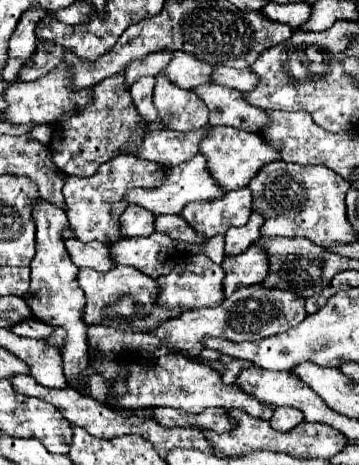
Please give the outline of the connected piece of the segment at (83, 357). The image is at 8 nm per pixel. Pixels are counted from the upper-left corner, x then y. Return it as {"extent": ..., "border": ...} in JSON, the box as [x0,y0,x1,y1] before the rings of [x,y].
{"extent":[24,200,90,388],"border":[[[42,200],[34,206],[34,222],[36,222],[36,256],[30,264],[32,284],[24,298],[26,298],[26,304],[32,308],[32,314],[40,322],[46,322],[50,326],[60,326],[66,330],[66,340],[60,348],[64,376],[70,386],[82,388],[82,386],[86,386],[84,368],[90,362],[88,336],[86,336],[88,326],[82,318],[86,300],[84,300],[82,288],[78,286],[78,268],[72,264],[72,260],[62,244],[62,238],[60,238],[62,230],[68,228],[68,218],[66,218],[64,210]]]}

